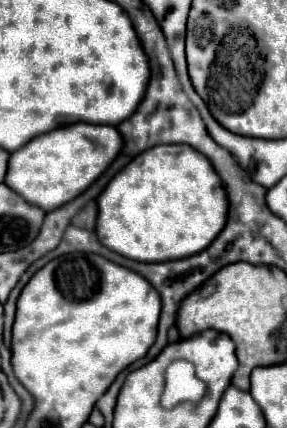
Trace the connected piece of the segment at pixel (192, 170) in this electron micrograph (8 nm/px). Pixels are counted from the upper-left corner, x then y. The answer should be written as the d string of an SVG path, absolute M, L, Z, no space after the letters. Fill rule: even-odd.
M186 144L154 146L138 154L106 184L96 198L96 204L98 218L94 232L100 244L138 262L166 262L200 252L210 244L210 240L214 240L226 222L226 192L222 192L218 174L202 154L194 152L194 148Z

